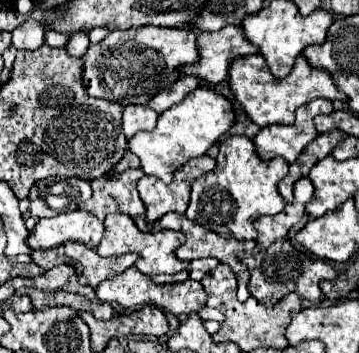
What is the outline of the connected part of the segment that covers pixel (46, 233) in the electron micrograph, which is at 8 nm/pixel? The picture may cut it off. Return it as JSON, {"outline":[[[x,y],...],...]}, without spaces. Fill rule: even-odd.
{"outline":[[[87,211],[61,213],[51,219],[41,219],[31,231],[27,245],[31,249],[53,249],[65,241],[85,243],[89,249],[97,249],[103,237],[103,223]]]}

